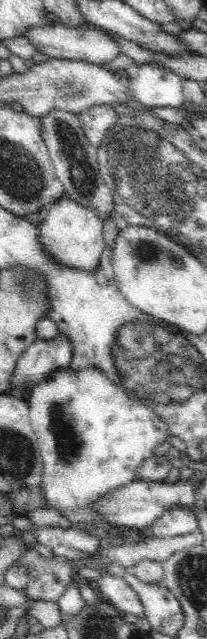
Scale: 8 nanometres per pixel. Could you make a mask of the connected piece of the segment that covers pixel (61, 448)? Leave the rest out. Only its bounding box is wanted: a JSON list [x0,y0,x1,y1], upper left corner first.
[26,367,169,544]

